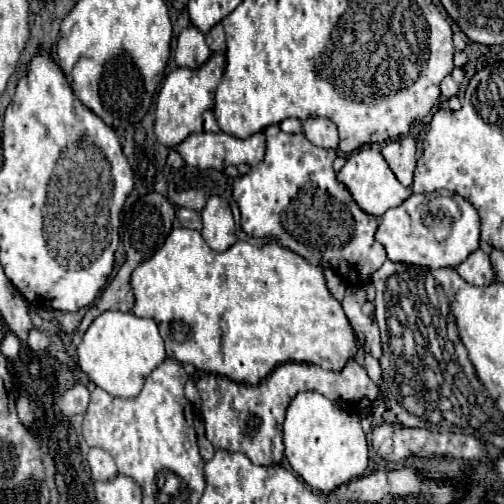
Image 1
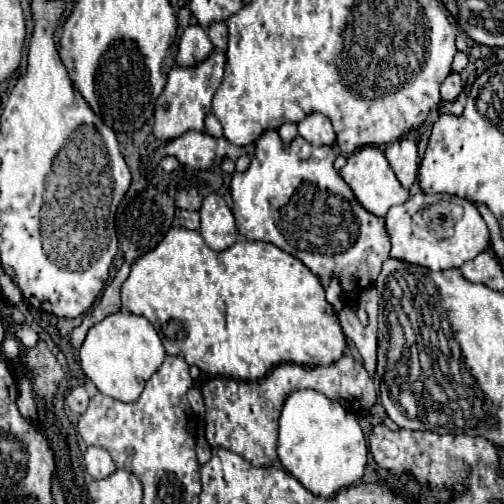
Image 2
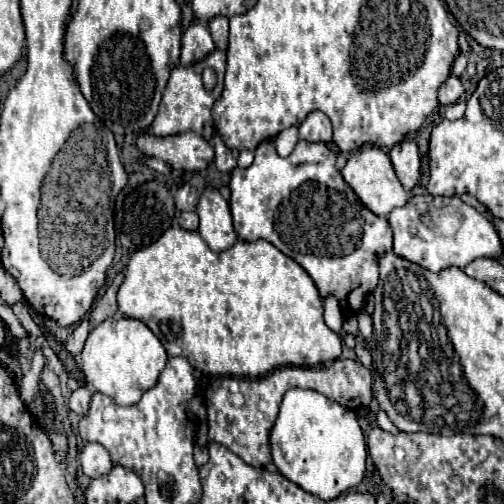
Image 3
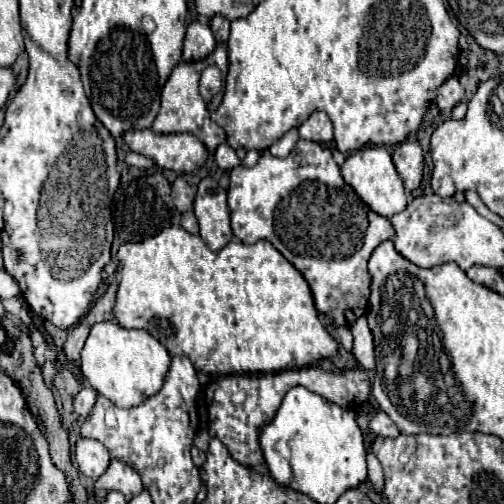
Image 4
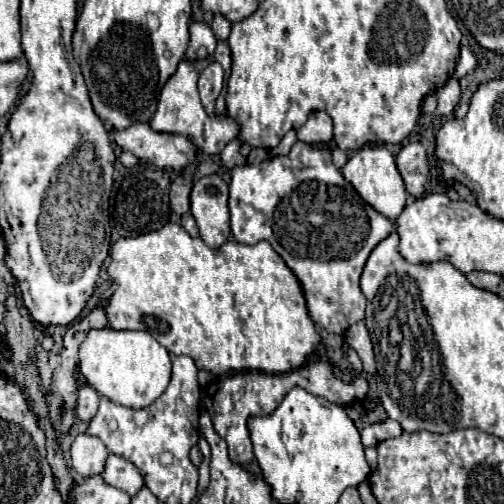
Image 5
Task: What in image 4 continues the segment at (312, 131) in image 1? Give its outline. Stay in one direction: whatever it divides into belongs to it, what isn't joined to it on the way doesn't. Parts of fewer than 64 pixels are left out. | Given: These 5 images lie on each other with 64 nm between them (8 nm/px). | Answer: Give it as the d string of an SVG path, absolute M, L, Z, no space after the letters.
M314 112L300 128L300 138L312 140L318 144L328 144L332 140L332 122L326 112Z

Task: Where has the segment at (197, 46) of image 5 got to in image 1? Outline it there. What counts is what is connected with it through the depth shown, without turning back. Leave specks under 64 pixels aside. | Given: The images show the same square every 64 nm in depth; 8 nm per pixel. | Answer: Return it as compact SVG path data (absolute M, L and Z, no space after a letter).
M188 26L180 32L176 44L176 64L184 68L198 68L210 58L210 48L204 40L204 34L196 26Z

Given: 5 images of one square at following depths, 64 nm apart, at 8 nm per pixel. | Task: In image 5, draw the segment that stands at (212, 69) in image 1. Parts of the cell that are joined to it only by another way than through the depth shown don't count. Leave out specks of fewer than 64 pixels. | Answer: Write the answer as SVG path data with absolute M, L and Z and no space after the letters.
M226 40L218 42L218 48L216 48L216 52L212 54L210 60L194 60L194 62L182 60L178 64L178 70L168 78L168 82L164 84L164 88L160 92L158 108L156 108L156 114L150 120L150 126L156 132L182 134L182 136L186 136L194 144L194 148L198 152L204 152L208 156L216 156L216 154L220 154L224 150L224 146L228 142L232 142L238 136L240 124L232 116L228 116L224 94L220 94L220 98L216 100L216 112L214 112L214 116L206 114L206 110L204 110L204 106L200 102L200 96L198 96L198 90L196 90L196 82L198 82L198 74L208 66L208 62L220 62L220 64L224 64L224 72L230 74L232 54L230 54L230 48L228 48Z

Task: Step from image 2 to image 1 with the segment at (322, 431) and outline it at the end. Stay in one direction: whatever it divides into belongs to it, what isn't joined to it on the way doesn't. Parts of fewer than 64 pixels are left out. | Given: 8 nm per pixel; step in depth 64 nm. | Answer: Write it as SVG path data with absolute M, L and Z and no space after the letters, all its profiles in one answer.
M306 390L298 392L288 410L282 426L284 456L292 470L310 486L330 494L338 486L360 478L368 466L368 442L356 414L344 412L336 402L326 396Z

